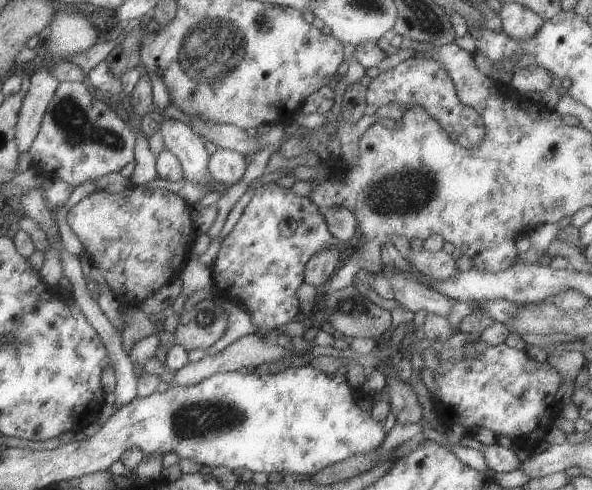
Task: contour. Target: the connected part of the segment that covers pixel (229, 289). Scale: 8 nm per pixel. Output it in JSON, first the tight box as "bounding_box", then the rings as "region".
{"bounding_box":[210,183,340,341],"region":[[[276,183],[260,185],[234,229],[220,243],[210,267],[212,287],[218,289],[224,301],[240,305],[256,327],[254,335],[266,341],[272,331],[302,319],[296,289],[304,283],[306,263],[326,247],[340,247],[340,243],[310,197],[298,197]]]}

